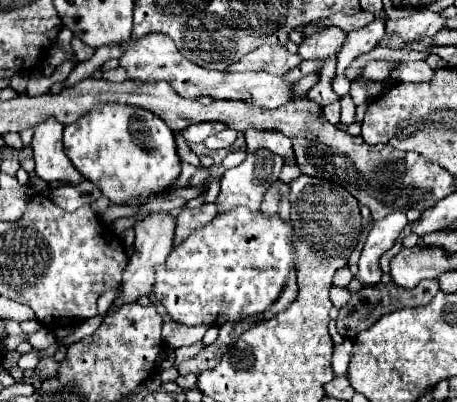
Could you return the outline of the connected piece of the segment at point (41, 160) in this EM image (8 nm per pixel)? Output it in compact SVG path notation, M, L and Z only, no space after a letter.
M47 118L45 122L39 122L35 126L31 146L37 164L35 172L45 182L61 180L69 184L81 184L85 180L65 154L63 124L59 124L55 118Z

